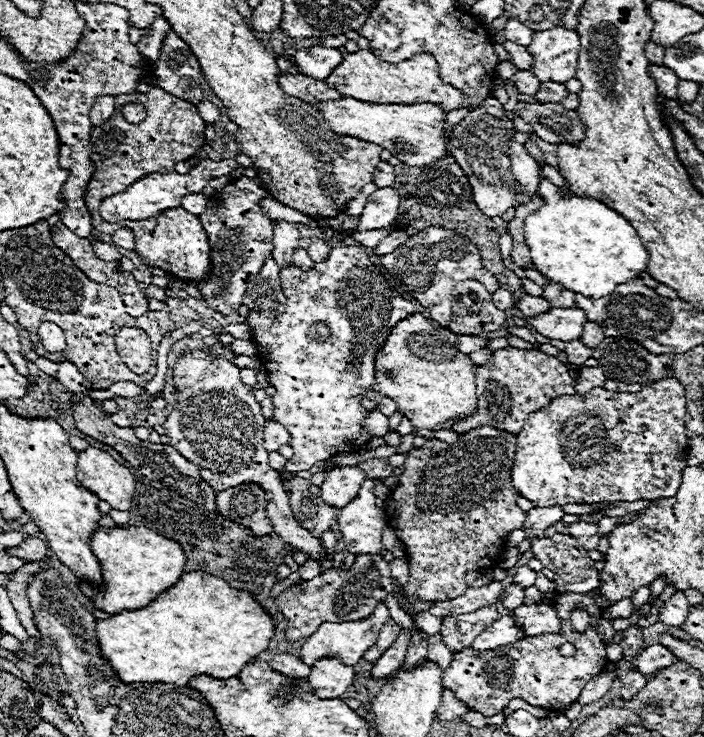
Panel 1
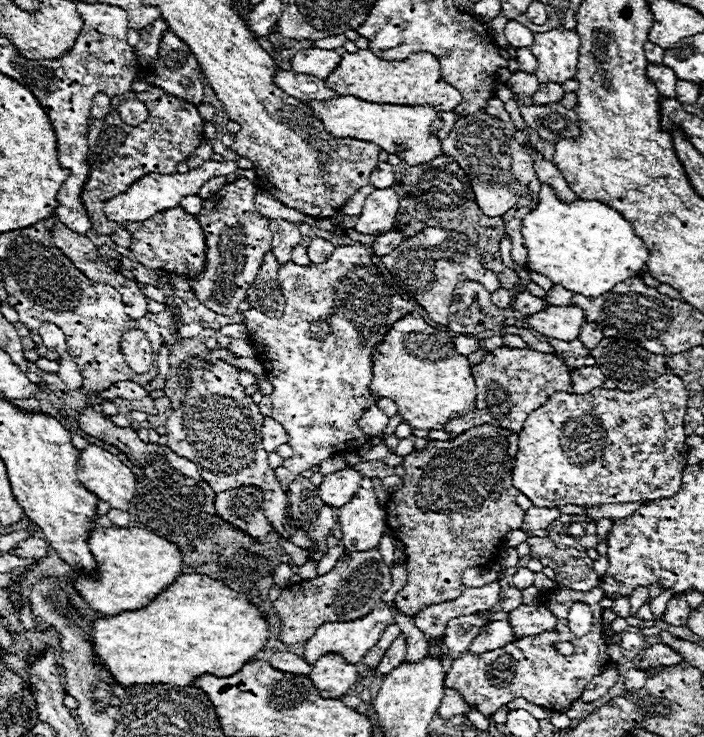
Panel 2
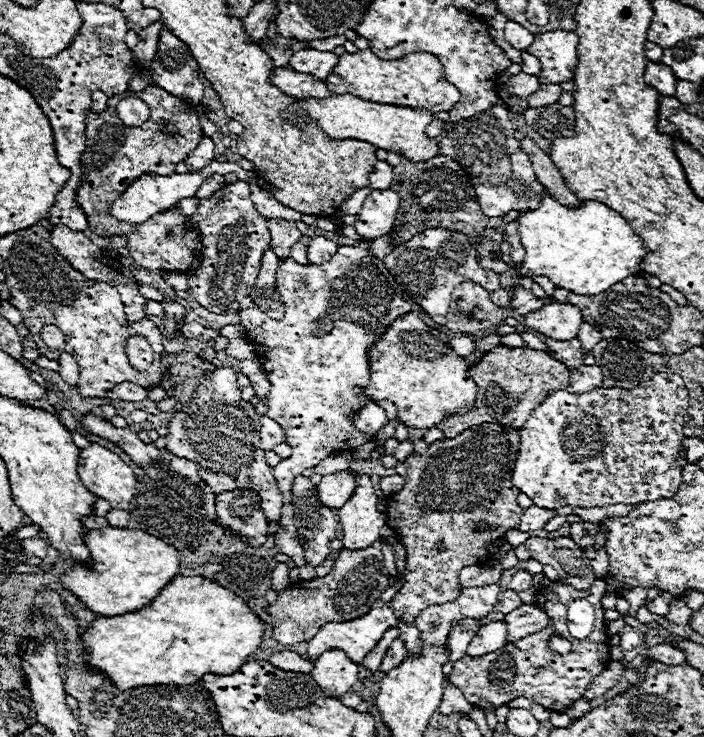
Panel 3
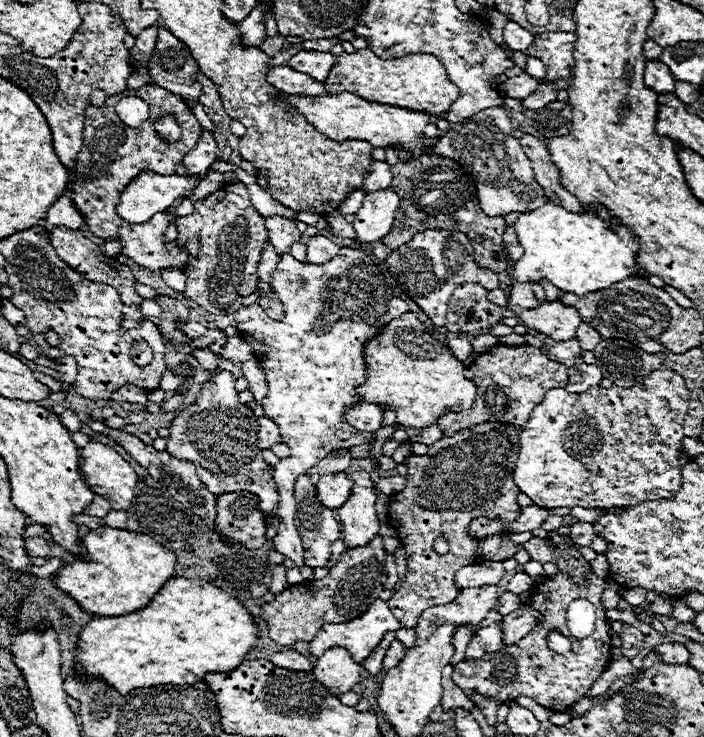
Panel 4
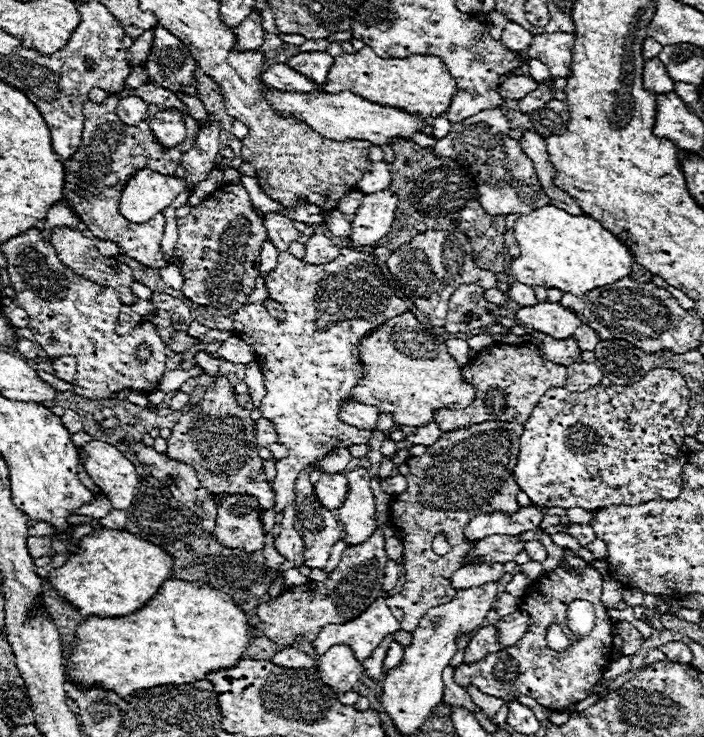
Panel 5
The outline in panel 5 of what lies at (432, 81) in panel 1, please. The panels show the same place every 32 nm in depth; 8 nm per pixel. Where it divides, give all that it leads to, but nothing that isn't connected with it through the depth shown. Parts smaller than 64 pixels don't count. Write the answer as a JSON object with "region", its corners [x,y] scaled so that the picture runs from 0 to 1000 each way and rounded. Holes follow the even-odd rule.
{"region":[[[514,65],[503,73],[477,76],[474,87],[466,98],[463,125],[497,122],[523,133],[526,138],[577,149],[580,155],[591,155],[597,160],[622,160],[639,147],[642,130],[648,128],[648,111],[639,103],[634,87],[619,76],[580,76],[580,79],[540,79],[528,65]]]}

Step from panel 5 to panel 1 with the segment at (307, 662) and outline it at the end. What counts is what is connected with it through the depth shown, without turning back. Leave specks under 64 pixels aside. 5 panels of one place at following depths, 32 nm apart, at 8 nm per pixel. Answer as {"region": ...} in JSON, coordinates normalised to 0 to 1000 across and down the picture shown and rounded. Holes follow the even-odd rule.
{"region":[[[389,887],[384,896],[384,906],[412,920],[435,920],[440,915],[440,904],[415,887]]]}

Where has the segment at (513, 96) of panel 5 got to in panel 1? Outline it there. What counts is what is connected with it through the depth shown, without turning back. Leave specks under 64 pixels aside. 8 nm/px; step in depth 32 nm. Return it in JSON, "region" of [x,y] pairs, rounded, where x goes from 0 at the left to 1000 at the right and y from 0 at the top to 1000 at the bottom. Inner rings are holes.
{"region":[[[736,95],[724,109],[730,111],[730,117],[739,128],[750,128],[750,130],[759,130],[764,125],[764,117],[767,117],[764,106],[750,95]]]}

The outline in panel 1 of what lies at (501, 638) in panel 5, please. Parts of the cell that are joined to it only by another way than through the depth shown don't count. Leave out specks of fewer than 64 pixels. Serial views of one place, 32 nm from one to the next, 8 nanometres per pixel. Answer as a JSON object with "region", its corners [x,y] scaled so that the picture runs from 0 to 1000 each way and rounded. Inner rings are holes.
{"region":[[[756,820],[756,822],[736,822],[736,828],[727,830],[730,844],[736,852],[744,852],[744,863],[764,863],[770,858],[793,858],[795,855],[795,839],[790,836],[790,828],[776,820]]]}

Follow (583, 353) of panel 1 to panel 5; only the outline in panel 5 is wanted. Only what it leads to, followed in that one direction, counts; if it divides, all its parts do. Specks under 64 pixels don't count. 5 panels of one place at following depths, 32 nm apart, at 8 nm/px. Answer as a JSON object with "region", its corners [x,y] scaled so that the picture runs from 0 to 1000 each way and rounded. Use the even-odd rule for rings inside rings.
{"region":[[[776,456],[770,461],[770,467],[764,469],[764,478],[770,486],[795,494],[795,497],[807,497],[810,491],[824,491],[824,472],[821,464],[815,459],[804,459],[804,461],[793,461],[784,456]]]}

